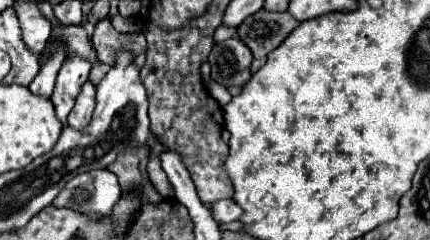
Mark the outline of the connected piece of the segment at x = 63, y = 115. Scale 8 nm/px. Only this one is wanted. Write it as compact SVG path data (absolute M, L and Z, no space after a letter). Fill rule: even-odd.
M69 55L63 61L63 67L57 75L55 89L51 95L51 101L55 105L55 115L59 117L59 121L63 121L63 125L67 125L67 115L73 109L81 85L89 79L89 69L91 63L77 55Z

